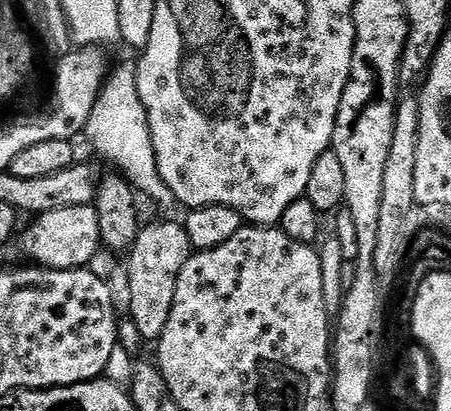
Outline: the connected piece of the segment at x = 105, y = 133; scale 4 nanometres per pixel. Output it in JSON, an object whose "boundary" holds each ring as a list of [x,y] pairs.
{"boundary":[[[137,63],[122,64],[111,71],[102,92],[96,98],[96,106],[92,106],[92,114],[88,114],[88,122],[84,129],[84,137],[106,160],[115,164],[117,171],[130,182],[141,195],[155,200],[158,204],[175,203],[174,195],[168,190],[164,178],[160,178],[160,170],[156,162],[156,150],[150,133],[150,123],[144,110],[144,102],[138,93]]]}

